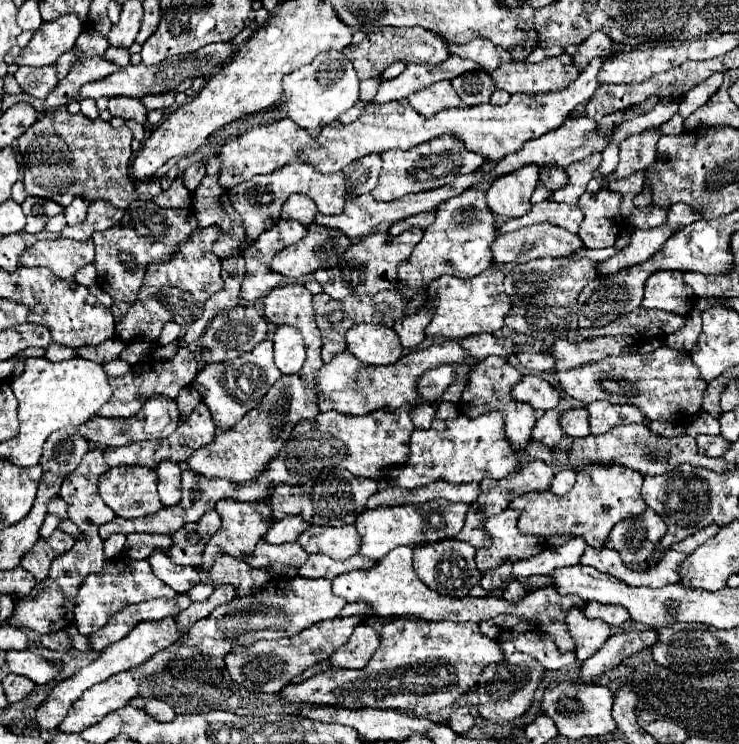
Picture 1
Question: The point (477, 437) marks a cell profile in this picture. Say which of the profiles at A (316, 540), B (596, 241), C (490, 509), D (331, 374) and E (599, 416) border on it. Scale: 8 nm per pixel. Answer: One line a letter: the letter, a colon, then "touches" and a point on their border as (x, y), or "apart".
A: apart
B: apart
C: touches (502, 477)
D: touches (425, 428)
E: apart

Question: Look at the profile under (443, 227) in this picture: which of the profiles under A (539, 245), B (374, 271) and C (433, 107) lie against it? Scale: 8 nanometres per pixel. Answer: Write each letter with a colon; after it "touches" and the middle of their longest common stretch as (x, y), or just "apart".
A: touches (491, 246)
B: touches (409, 257)
C: apart

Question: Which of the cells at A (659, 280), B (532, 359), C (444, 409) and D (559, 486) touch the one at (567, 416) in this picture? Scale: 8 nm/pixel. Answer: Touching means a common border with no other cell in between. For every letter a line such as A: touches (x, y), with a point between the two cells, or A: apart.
A: apart
B: apart
C: apart
D: apart

